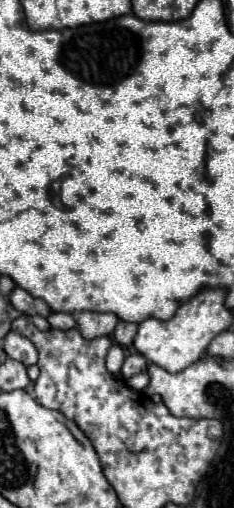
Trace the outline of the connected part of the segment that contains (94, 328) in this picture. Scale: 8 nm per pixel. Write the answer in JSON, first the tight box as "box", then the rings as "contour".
{"box":[77,311,119,339],"contour":[[[83,311],[77,319],[77,327],[79,327],[79,331],[85,339],[95,339],[95,337],[101,337],[101,335],[111,335],[117,321],[119,319],[113,313]]]}

